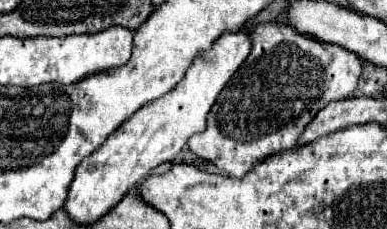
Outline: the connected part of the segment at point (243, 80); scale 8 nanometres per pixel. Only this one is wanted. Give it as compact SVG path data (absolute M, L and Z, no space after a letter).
M259 23L253 31L249 31L249 37L251 53L237 69L237 73L229 79L225 89L219 93L209 113L207 129L189 139L189 149L197 157L215 163L231 177L243 177L247 171L253 169L255 163L263 161L265 157L297 147L299 137L303 135L305 127L315 119L315 115L329 101L351 97L363 73L363 61L357 55L341 51L339 45L323 43L313 37L301 35L289 25Z

